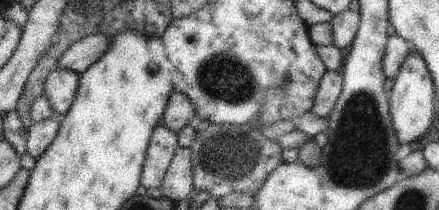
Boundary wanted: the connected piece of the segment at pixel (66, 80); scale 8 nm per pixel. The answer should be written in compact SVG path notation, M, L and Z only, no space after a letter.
M57 67L46 78L42 95L49 100L57 116L67 114L79 88L78 72Z

